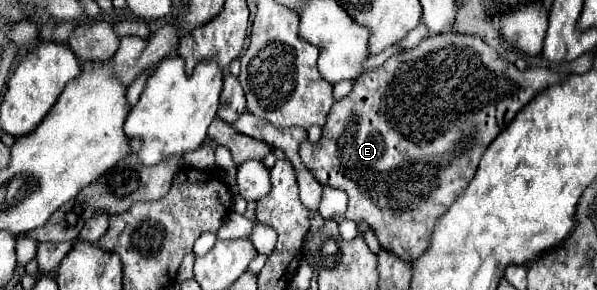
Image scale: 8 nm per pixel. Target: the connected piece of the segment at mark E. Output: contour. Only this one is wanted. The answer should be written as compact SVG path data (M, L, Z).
M435 34L435 36L429 36L429 38L421 40L421 44L417 48L399 52L399 54L391 56L381 68L377 68L373 72L367 72L361 78L357 78L353 82L353 90L343 100L339 100L339 102L335 102L331 106L331 112L329 112L327 124L323 128L321 140L317 144L309 144L309 142L301 144L301 160L321 184L329 184L333 188L339 188L339 190L347 192L347 196L349 196L347 218L349 220L367 222L371 226L371 230L375 232L381 248L385 248L387 252L395 254L397 258L401 258L405 262L413 262L429 246L429 236L431 236L431 230L433 230L437 218L447 212L447 208L457 200L457 196L465 190L469 180L475 176L477 164L479 164L481 154L485 152L485 148L513 122L513 118L521 112L521 108L527 106L537 94L541 94L543 90L547 90L553 84L565 82L567 78L569 78L569 74L555 72L555 70L541 68L541 66L529 66L527 70L521 72L513 64L509 64L503 58L499 58L499 54L491 46L487 46L479 36Z

